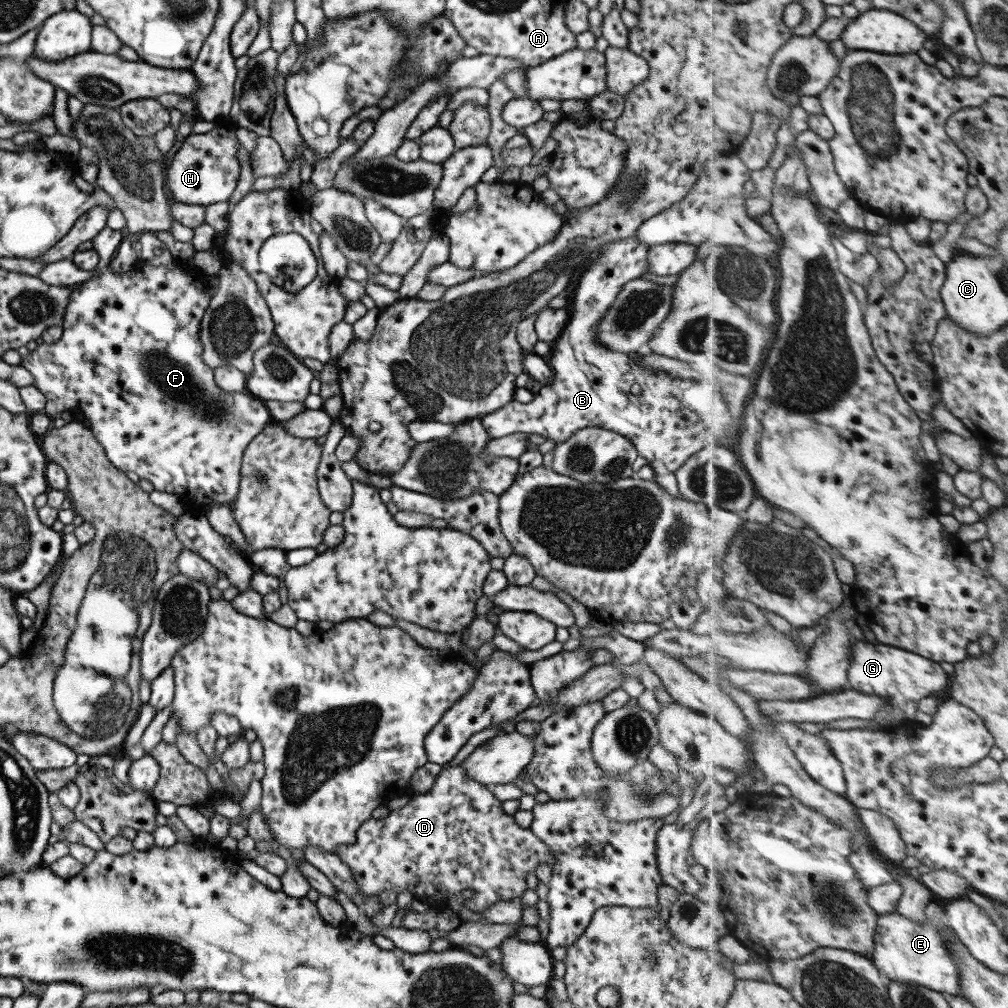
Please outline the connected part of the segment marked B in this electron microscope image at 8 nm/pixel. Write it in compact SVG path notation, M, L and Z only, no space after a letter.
M636 235L624 240L613 240L603 244L598 261L591 262L581 271L582 277L576 286L576 293L568 301L569 319L561 335L553 342L552 358L550 366L555 372L555 377L550 384L545 384L538 390L529 403L520 403L512 400L503 408L485 414L481 418L483 428L491 438L502 438L515 432L526 434L539 434L546 440L554 440L560 444L568 440L575 432L588 427L600 427L613 430L624 435L636 447L640 457L647 460L647 464L654 470L654 481L664 490L676 497L681 496L677 485L676 471L693 454L700 452L704 446L720 446L724 440L728 440L734 415L730 412L730 406L722 394L722 385L708 378L703 380L684 380L671 374L654 371L646 365L638 365L638 354L624 354L612 351L603 344L597 342L595 332L598 321L614 302L625 282L638 279L641 274L648 272L647 256L649 247L640 242Z

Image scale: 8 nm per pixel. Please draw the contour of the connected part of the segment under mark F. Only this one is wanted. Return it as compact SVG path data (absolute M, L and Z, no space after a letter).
M103 228L91 241L93 248L99 254L99 263L95 268L96 276L92 279L75 286L71 291L71 301L66 307L63 320L63 335L58 342L52 344L35 344L32 352L27 358L22 358L20 366L24 366L34 376L36 387L38 387L47 397L44 413L51 418L57 417L65 410L73 411L78 418L85 421L96 440L102 445L108 460L124 472L136 472L140 478L146 478L152 482L155 490L160 492L170 492L179 494L186 501L188 508L186 513L193 515L204 515L209 506L215 502L232 504L236 495L239 493L241 481L241 464L243 452L247 446L264 430L264 427L273 421L270 411L265 403L256 399L246 390L243 392L226 392L222 387L215 383L214 371L204 363L204 349L200 342L200 323L204 313L209 308L211 296L205 292L204 282L198 282L194 276L186 274L180 264L169 264L164 266L148 265L148 274L144 276L108 276L112 270L110 265L118 247L120 246L122 235L120 231L111 228Z

